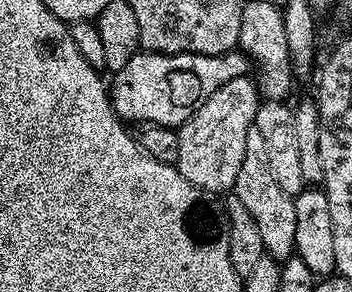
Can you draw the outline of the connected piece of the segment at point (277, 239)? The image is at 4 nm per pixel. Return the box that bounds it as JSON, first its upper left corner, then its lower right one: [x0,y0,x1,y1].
[232,132,295,263]

